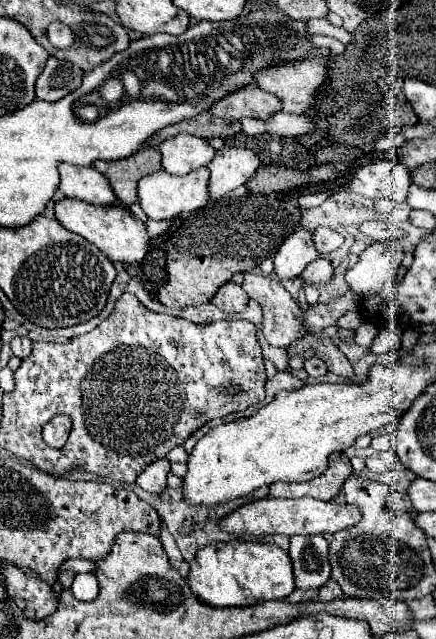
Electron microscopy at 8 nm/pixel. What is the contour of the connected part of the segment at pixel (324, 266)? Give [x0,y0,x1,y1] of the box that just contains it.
[300,257,334,285]

